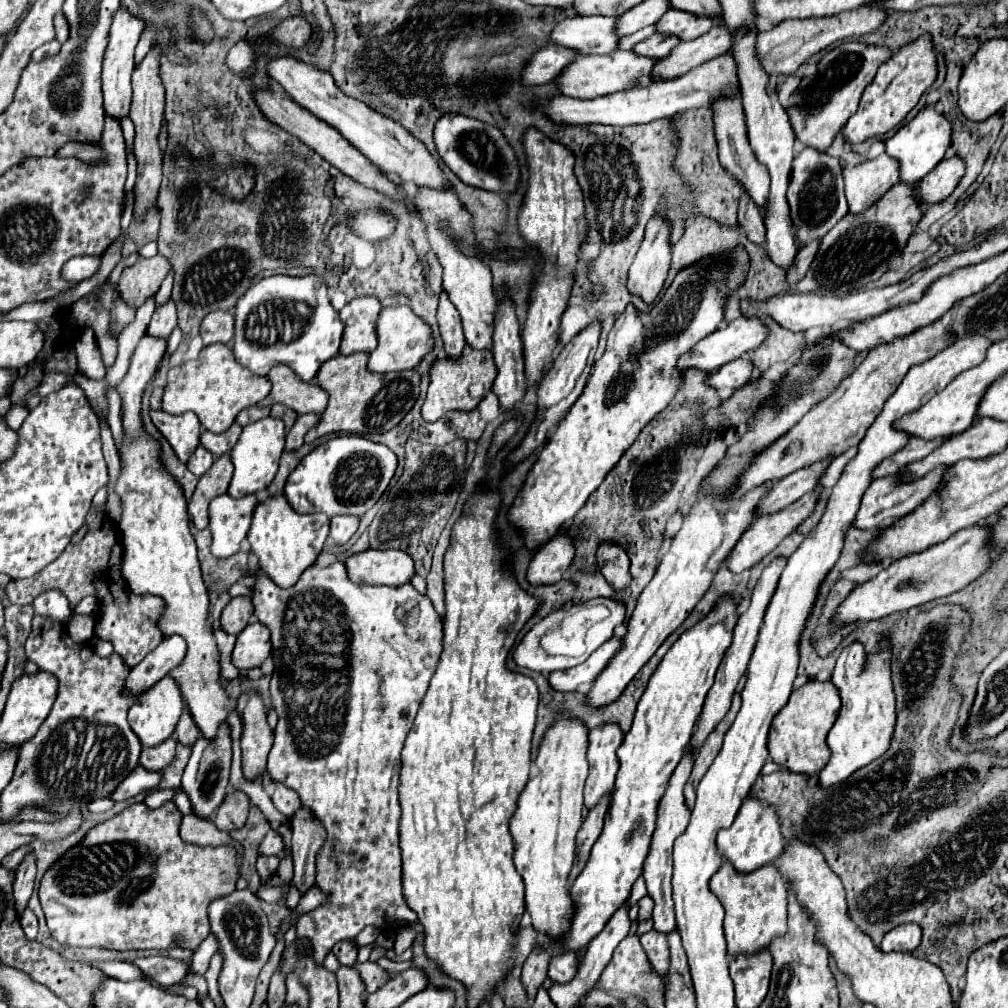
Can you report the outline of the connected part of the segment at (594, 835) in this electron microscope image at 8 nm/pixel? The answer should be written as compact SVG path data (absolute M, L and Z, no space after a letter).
M602 799L594 809L588 811L588 817L584 819L580 831L578 831L578 837L576 837L576 861L574 861L574 867L570 871L570 881L574 881L580 871L584 869L588 857L590 857L590 849L592 845L596 843L596 839L600 837L602 833L602 823L604 823L604 815L608 811L608 803L610 799Z

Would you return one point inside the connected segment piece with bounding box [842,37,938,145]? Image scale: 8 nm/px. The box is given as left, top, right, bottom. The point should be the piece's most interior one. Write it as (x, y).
(899, 84)

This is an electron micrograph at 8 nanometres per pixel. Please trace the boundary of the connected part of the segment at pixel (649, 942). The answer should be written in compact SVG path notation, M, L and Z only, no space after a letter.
M648 931L640 937L640 943L648 955L648 961L652 965L652 969L660 975L660 979L666 985L666 975L668 975L668 941L664 933L658 931Z

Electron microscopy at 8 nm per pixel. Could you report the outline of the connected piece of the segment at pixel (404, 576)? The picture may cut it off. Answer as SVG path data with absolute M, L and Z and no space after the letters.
M368 549L356 555L350 555L346 561L348 577L354 583L364 585L390 585L398 587L410 581L414 575L414 561L404 551L388 549L388 551L376 551Z

